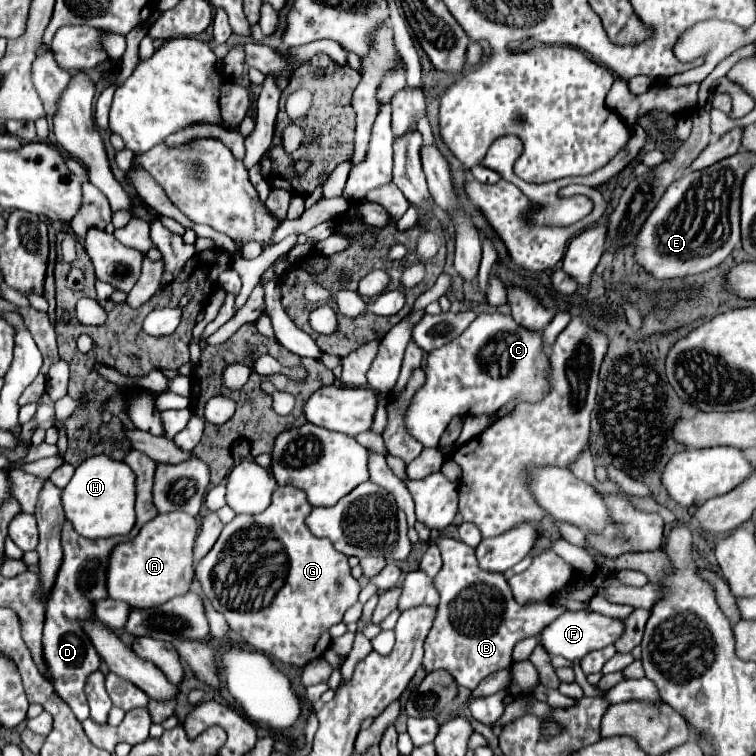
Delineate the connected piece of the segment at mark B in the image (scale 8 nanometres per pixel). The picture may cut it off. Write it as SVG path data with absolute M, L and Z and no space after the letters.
M464 522L460 526L460 540L448 536L440 536L436 540L444 560L442 570L434 578L440 592L440 604L434 626L424 642L422 664L428 672L440 668L450 670L460 686L474 690L488 674L512 664L512 648L518 640L538 636L542 628L546 628L566 608L558 602L536 602L530 606L520 606L512 598L510 586L502 574L490 574L478 568L474 548L480 544L482 534L472 522Z

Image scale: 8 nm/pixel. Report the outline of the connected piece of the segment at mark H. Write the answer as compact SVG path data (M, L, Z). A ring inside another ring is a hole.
M104 454L84 460L68 486L62 490L62 508L66 520L74 530L88 538L108 538L108 536L126 536L134 526L134 472L124 462L116 462Z

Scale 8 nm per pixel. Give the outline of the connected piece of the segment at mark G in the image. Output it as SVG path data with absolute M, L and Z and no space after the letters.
M280 486L274 490L272 504L264 512L254 516L240 514L226 524L214 548L196 564L196 578L206 598L224 614L228 626L256 650L266 652L271 660L300 668L330 648L328 630L342 620L344 612L358 602L360 594L360 584L350 574L348 558L334 550L326 538L316 538L306 528L304 520L310 510L312 506L306 502L302 490Z

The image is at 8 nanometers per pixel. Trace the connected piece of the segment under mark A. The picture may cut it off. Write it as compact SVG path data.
M168 512L168 514L158 514L154 520L146 522L140 530L140 534L130 540L122 542L114 548L108 564L108 594L114 600L128 602L132 608L154 608L160 606L162 602L168 602L170 598L182 596L190 590L192 578L194 578L194 542L198 536L198 522L190 514L182 512Z

